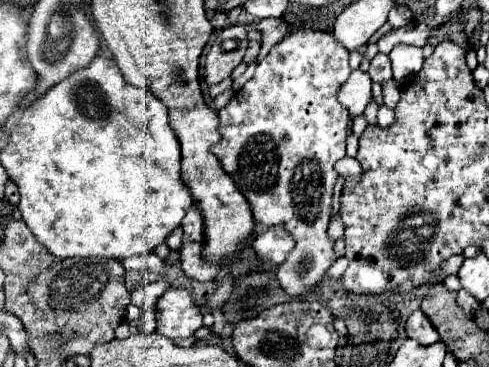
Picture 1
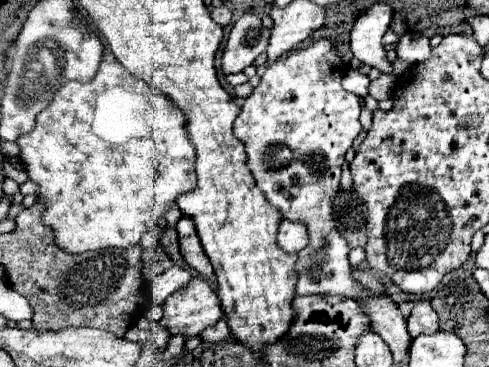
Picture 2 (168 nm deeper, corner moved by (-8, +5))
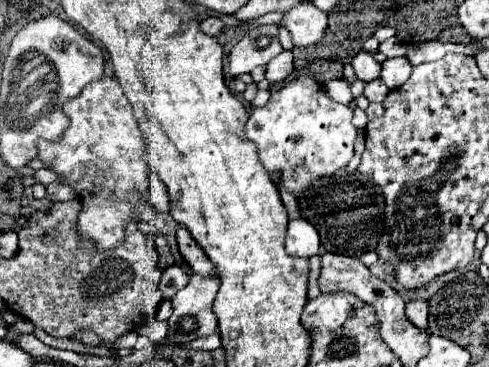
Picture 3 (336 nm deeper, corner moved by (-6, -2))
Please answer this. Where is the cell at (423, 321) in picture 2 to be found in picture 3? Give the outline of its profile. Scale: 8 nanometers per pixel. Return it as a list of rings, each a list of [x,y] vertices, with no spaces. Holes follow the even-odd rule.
[[[408,301],[406,317],[422,331],[428,331],[428,303],[426,301]]]

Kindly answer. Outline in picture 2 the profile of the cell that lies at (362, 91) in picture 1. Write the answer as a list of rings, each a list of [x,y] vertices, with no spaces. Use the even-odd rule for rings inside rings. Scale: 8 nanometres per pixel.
[[[348,68],[346,74],[344,74],[344,78],[342,78],[342,88],[348,90],[348,92],[352,92],[352,94],[356,94],[356,96],[360,96],[360,98],[364,98],[368,94],[368,84],[370,84],[368,76],[360,74],[354,68]]]

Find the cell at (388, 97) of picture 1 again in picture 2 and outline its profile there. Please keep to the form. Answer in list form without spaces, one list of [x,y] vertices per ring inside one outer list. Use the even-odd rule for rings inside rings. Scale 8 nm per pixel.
[[[374,4],[354,22],[350,34],[350,48],[354,58],[362,64],[378,68],[384,74],[394,74],[382,46],[382,36],[386,34],[392,16],[394,12],[388,4]]]

